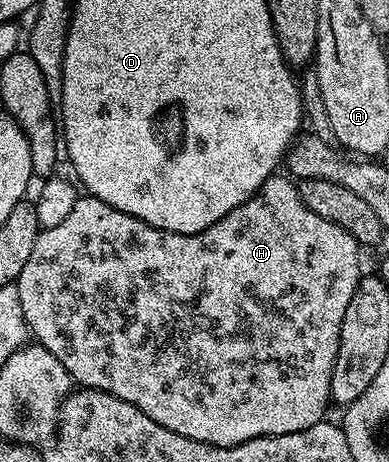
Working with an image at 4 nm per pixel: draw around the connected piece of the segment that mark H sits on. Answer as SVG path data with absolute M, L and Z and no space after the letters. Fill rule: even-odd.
M281 176L270 178L254 195L248 200L244 200L244 204L240 204L240 208L232 208L232 212L228 212L228 216L216 220L216 224L212 224L212 228L204 228L204 232L196 232L195 234L177 234L160 228L152 228L148 224L144 224L144 220L104 204L104 200L93 196L78 197L72 212L68 212L68 217L62 223L39 229L38 239L32 248L30 259L25 262L24 272L20 272L18 277L17 286L20 292L21 307L24 308L24 320L27 321L27 328L32 335L33 341L48 352L52 352L52 356L56 356L56 360L60 360L60 364L64 364L64 368L68 368L70 377L74 379L79 387L108 392L112 396L116 396L120 400L140 408L140 412L144 412L144 416L156 420L156 424L168 428L180 436L188 436L188 440L196 440L209 446L239 446L240 443L247 442L253 438L267 438L277 434L304 432L304 428L312 428L318 422L323 421L327 417L326 409L332 406L330 397L332 368L338 359L340 328L344 320L344 312L348 312L348 303L351 302L352 296L356 292L358 280L363 277L364 269L362 270L362 258L358 255L360 247L357 240L344 228L332 224L332 220L324 220L324 216L316 216L316 212L312 212L300 200L297 185L289 177L286 178L281 178Z

